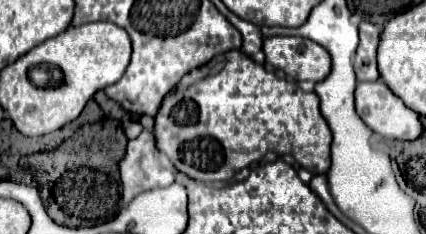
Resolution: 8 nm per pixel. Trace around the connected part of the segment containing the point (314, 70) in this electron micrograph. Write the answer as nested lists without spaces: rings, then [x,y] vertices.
[[[272,36],[264,40],[266,62],[294,80],[320,82],[330,74],[330,54],[316,42],[300,36]]]

